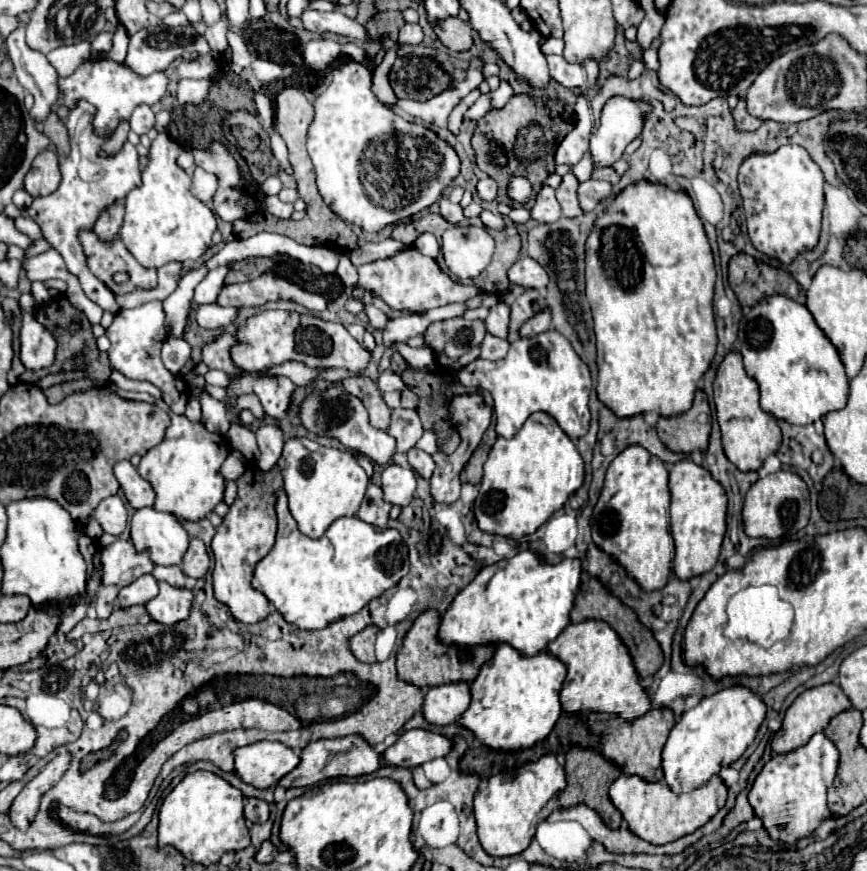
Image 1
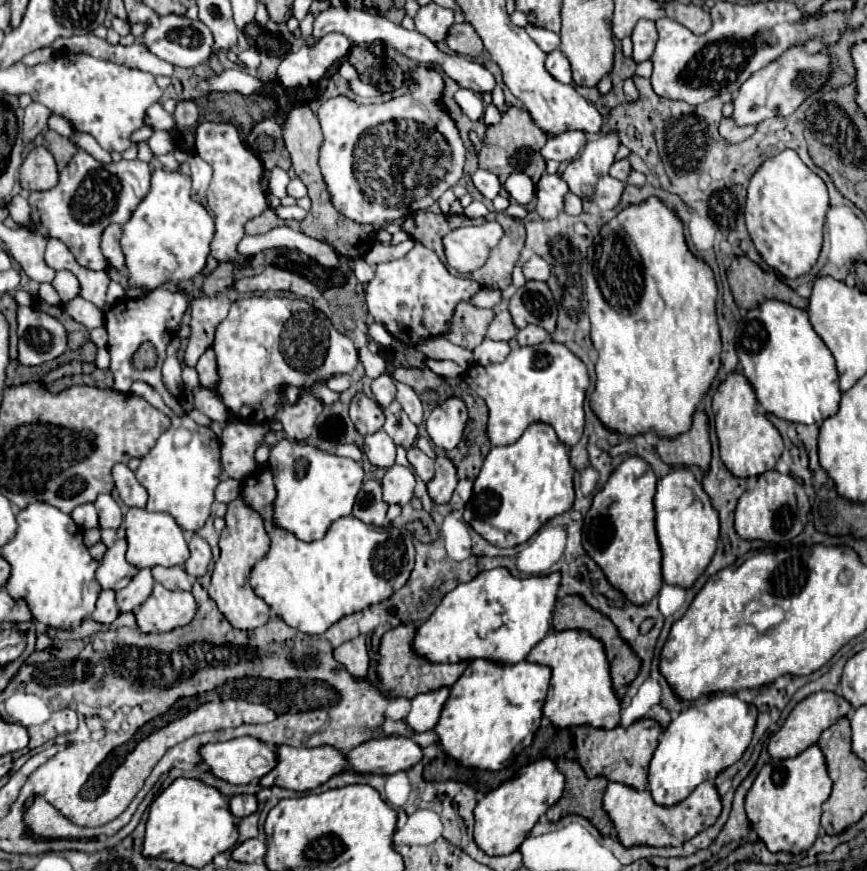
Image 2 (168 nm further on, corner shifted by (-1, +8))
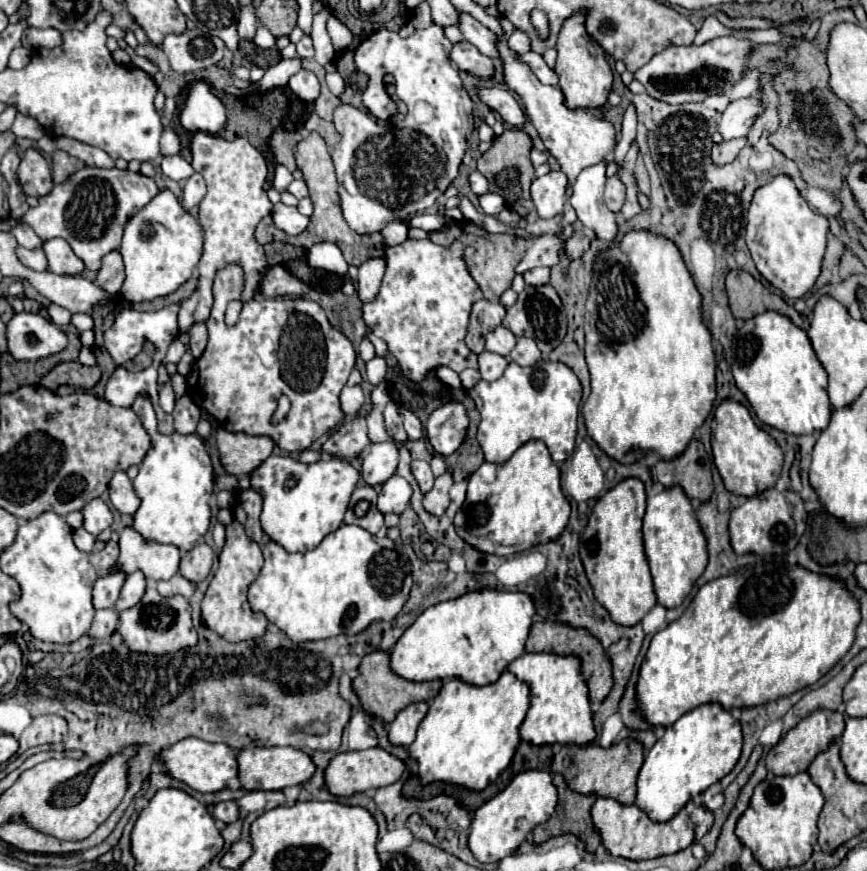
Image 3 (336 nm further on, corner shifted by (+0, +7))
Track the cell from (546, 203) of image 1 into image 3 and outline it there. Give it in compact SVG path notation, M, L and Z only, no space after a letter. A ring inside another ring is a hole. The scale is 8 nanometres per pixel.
M561 170L549 172L533 180L531 198L541 218L553 218L563 210L565 188L567 188L567 176Z

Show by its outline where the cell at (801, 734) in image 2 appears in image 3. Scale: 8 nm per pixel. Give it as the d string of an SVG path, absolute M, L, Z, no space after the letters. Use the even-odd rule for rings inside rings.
M817 710L817 712L809 714L793 730L789 730L777 746L773 746L769 750L769 754L765 758L767 770L771 770L775 776L793 776L793 774L805 772L817 754L825 752L833 742L839 742L841 734L843 734L843 726L845 726L845 720L843 720L843 714L839 714L839 712Z

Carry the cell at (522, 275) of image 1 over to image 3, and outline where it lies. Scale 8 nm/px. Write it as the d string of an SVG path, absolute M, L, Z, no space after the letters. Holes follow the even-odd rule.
M533 268L527 270L523 276L529 286L543 286L549 282L549 268Z

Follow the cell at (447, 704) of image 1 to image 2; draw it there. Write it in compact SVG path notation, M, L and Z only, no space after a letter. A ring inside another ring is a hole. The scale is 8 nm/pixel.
M440 687L436 691L416 695L412 699L412 711L406 717L408 725L416 733L424 733L428 729L434 729L448 697L450 697L450 687Z

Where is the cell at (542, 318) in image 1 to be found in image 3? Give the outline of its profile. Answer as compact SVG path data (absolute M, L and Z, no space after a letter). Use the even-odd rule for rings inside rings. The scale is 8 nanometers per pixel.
M519 338L515 350L509 356L519 366L533 366L535 362L541 360L541 352L535 346L535 340L531 340L531 338Z

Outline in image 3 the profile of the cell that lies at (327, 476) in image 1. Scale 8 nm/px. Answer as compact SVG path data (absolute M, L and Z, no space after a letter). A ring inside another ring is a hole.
M269 456L263 466L259 466L255 472L251 472L251 488L261 494L263 498L263 512L261 512L261 526L265 534L281 544L287 552L309 552L319 546L319 542L329 534L335 532L341 522L343 514L347 510L349 498L357 486L359 472L345 460L329 458L319 460L315 464L301 464L293 456Z

